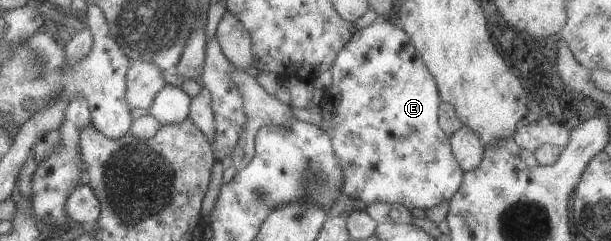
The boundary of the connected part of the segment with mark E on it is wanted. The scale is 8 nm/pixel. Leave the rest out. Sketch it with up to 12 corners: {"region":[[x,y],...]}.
{"region":[[400,26],[329,70],[340,195],[425,210],[463,171]]}

